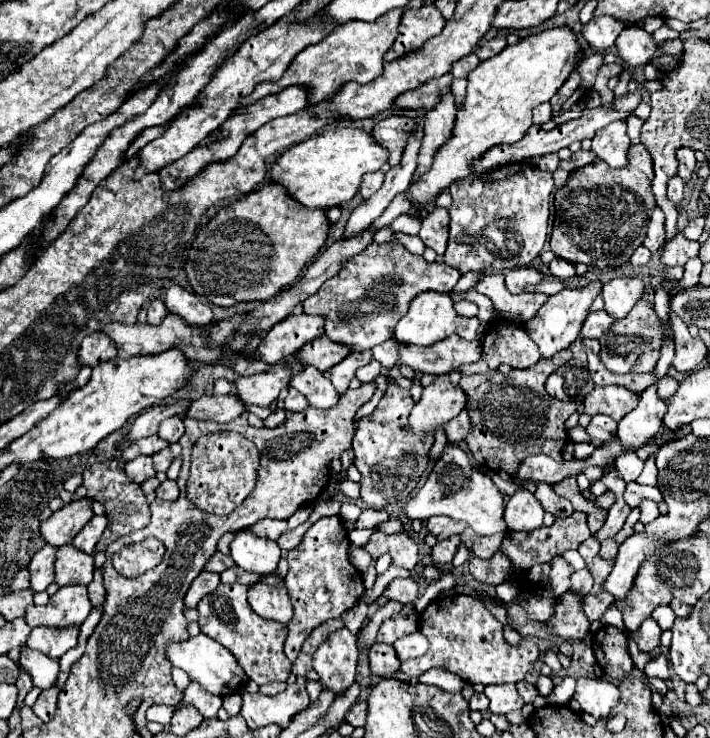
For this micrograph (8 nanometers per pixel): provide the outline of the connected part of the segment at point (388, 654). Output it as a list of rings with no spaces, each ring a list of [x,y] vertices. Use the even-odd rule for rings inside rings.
[[[372,644],[370,648],[370,670],[372,674],[376,676],[392,676],[394,672],[400,670],[400,660],[396,656],[396,650],[394,646],[388,646],[388,644]]]

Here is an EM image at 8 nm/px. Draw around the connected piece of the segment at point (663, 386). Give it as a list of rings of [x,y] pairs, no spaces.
[[[664,376],[660,382],[658,382],[658,388],[660,388],[660,398],[670,398],[674,394],[674,390],[678,388],[678,382],[670,376]]]

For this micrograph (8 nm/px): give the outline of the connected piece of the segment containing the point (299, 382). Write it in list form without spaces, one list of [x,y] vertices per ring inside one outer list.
[[[306,366],[304,372],[294,374],[290,386],[304,394],[308,404],[314,408],[332,408],[340,398],[334,386],[330,386],[324,374],[320,370],[314,370],[314,366]]]

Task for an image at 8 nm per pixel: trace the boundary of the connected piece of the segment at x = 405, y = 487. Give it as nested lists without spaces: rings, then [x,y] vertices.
[[[388,376],[388,388],[376,410],[362,418],[358,422],[352,450],[354,450],[354,466],[362,474],[360,480],[360,498],[370,508],[384,508],[390,502],[402,502],[410,498],[412,490],[416,488],[418,480],[422,478],[426,466],[430,448],[434,444],[432,436],[418,436],[410,430],[408,416],[414,408],[414,400],[408,390],[400,388],[398,384],[390,382]]]

